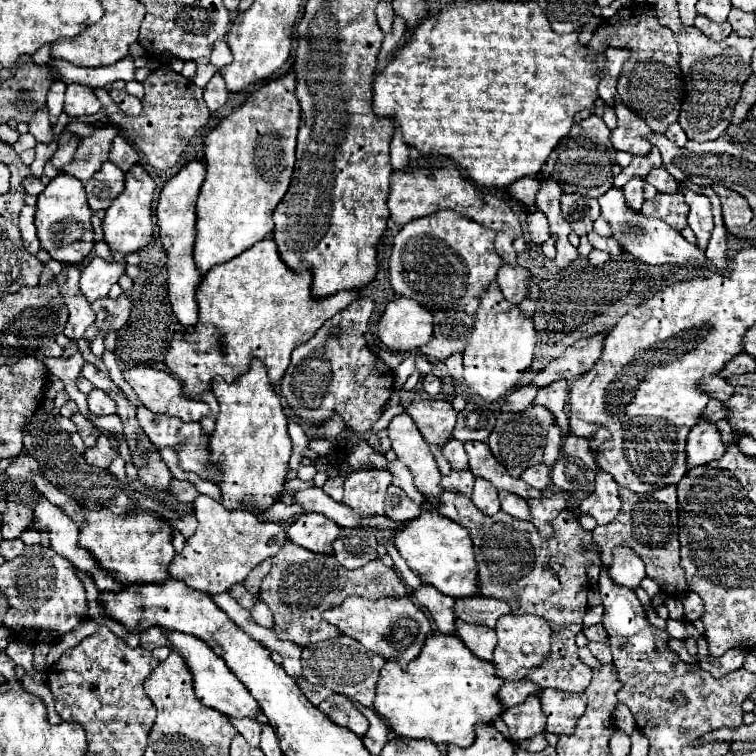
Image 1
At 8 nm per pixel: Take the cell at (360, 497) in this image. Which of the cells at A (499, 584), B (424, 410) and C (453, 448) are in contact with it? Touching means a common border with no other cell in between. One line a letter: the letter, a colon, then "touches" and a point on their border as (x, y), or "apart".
A: apart
B: apart
C: apart

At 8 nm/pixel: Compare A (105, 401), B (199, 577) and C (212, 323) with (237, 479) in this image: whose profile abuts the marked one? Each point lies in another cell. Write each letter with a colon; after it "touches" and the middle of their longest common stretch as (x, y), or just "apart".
A: apart
B: touches (229, 508)
C: touches (245, 372)

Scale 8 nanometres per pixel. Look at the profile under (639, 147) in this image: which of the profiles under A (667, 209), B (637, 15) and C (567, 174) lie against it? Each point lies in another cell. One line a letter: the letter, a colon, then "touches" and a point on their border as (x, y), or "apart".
A: apart
B: touches (634, 112)
C: touches (612, 143)

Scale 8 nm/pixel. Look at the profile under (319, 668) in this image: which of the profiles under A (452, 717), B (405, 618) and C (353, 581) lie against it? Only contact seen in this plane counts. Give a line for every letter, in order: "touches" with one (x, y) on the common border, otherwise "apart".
A: touches (378, 683)
B: touches (364, 646)
C: touches (322, 641)

